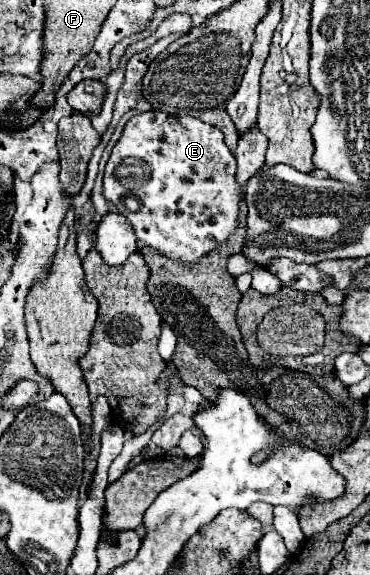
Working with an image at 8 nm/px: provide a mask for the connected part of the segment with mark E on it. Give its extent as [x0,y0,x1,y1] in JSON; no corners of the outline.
[104,111,242,263]

